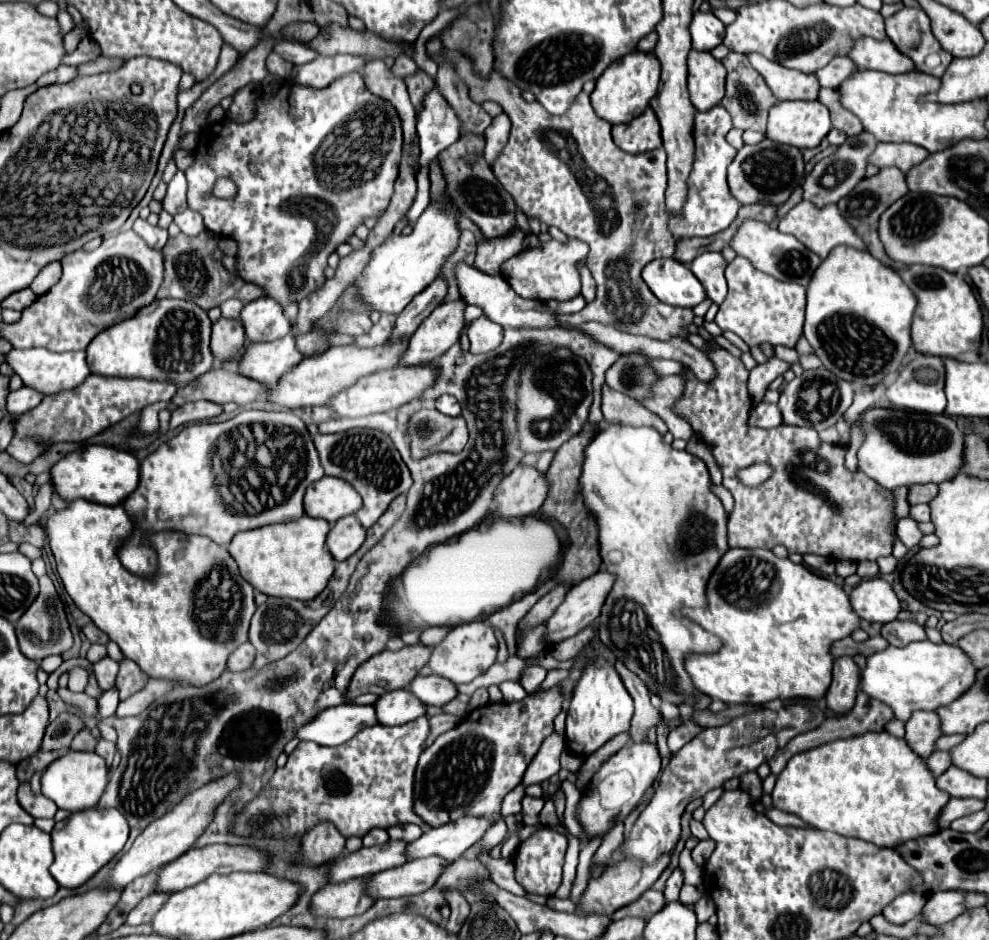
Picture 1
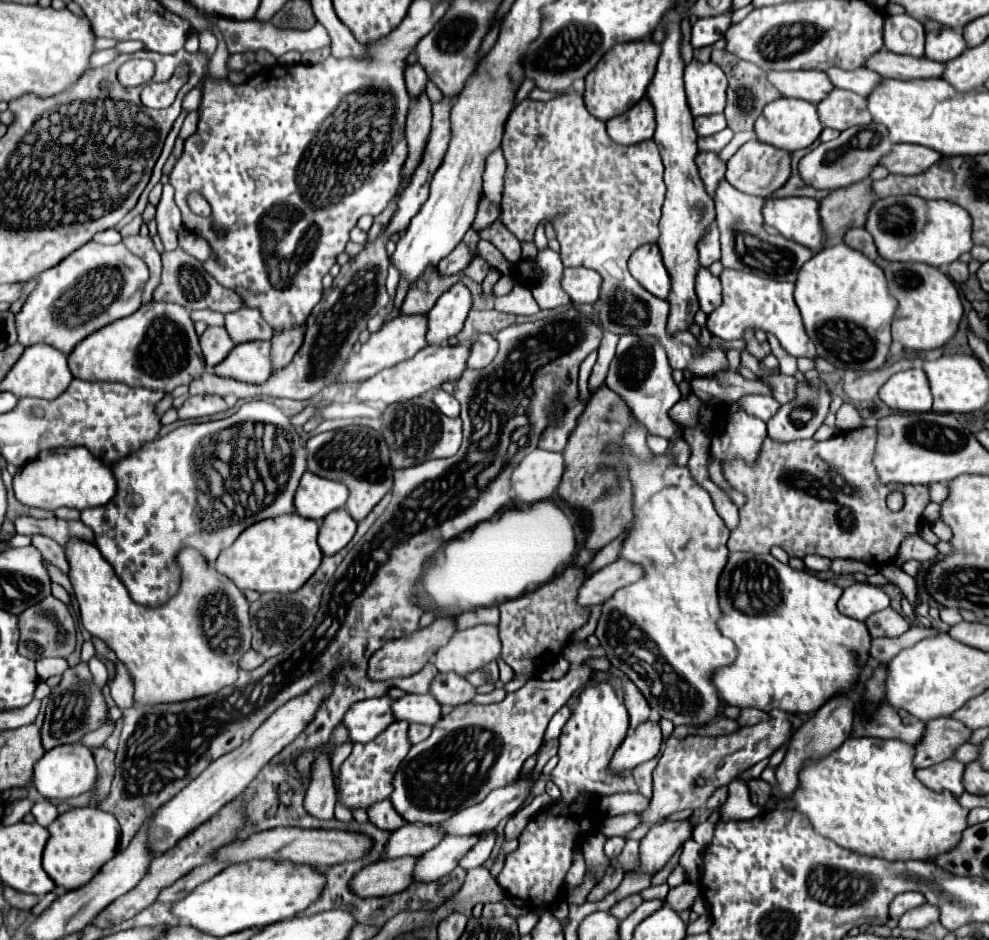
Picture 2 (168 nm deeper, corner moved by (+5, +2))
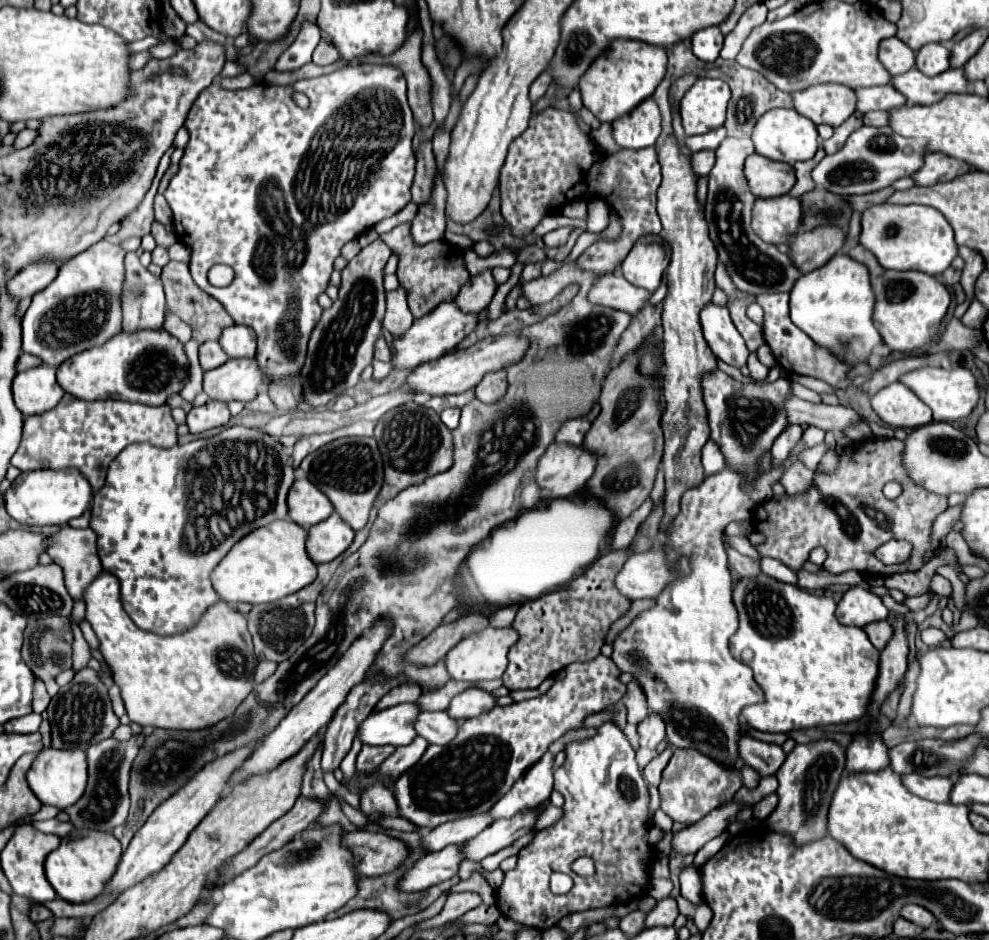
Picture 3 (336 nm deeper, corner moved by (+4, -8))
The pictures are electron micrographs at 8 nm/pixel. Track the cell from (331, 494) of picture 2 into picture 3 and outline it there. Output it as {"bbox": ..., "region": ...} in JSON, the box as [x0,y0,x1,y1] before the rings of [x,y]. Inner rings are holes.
{"bbox":[287,478,333,528],"region":[[[299,478],[293,482],[287,494],[289,518],[303,528],[311,528],[333,514],[331,502],[319,488],[315,488],[307,478]]]}

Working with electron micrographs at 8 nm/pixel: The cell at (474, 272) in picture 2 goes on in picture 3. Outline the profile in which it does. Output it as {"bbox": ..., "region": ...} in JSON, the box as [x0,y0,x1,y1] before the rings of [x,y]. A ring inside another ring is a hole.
{"bbox":[381,224,467,318],"region":[[[401,224],[387,234],[381,234],[381,240],[399,256],[397,278],[401,288],[407,292],[407,304],[413,318],[429,314],[437,304],[453,300],[461,286],[467,282],[467,270],[463,254],[457,252],[457,246],[447,240],[433,240],[429,244],[415,244],[411,238],[411,226]]]}

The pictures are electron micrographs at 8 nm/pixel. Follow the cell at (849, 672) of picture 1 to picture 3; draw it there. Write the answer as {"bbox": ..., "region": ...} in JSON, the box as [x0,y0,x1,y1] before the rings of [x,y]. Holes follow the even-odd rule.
{"bbox":[767,740,845,846],"region":[[[819,740],[813,744],[799,744],[787,756],[783,766],[777,770],[777,796],[779,804],[775,812],[767,818],[767,826],[775,832],[789,836],[795,846],[803,846],[827,836],[827,812],[831,806],[831,796],[845,770],[845,752],[839,744],[831,740]]]}

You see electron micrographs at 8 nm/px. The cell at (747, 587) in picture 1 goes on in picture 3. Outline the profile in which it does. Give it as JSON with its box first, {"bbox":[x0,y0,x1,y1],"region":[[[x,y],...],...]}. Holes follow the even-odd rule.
{"bbox":[729,574,879,732],"region":[[[767,574],[759,576],[759,580],[747,580],[741,578],[739,584],[733,588],[733,604],[739,612],[739,628],[735,632],[735,636],[729,638],[729,650],[735,656],[735,660],[747,664],[753,674],[755,674],[755,682],[763,688],[765,692],[765,702],[763,704],[753,704],[747,706],[743,710],[743,720],[759,730],[759,732],[791,732],[791,730],[803,730],[803,728],[815,728],[815,726],[835,726],[835,724],[849,724],[849,722],[857,722],[867,714],[867,708],[871,704],[871,696],[875,692],[875,684],[877,684],[877,674],[879,674],[879,650],[869,642],[867,634],[863,632],[863,628],[853,628],[853,626],[841,626],[839,620],[835,618],[835,600],[833,598],[825,598],[825,596],[817,596],[805,590],[799,590],[793,584],[783,584],[779,580],[771,580]]]}

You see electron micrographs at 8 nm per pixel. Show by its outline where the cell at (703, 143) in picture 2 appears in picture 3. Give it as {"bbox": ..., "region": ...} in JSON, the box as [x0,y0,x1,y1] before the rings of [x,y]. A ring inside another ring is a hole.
{"bbox":[691,150,715,178],"region":[[[701,150],[691,156],[691,168],[697,178],[707,176],[711,172],[713,164],[715,164],[715,152],[711,152],[711,150]]]}

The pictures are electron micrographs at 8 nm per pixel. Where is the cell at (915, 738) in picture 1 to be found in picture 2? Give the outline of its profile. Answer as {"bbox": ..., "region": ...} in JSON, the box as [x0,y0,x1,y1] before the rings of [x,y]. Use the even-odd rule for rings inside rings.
{"bbox":[914,716,972,768],"region":[[[950,716],[928,720],[920,742],[914,746],[914,766],[928,768],[950,758],[952,752],[968,740],[970,732],[972,730]]]}

